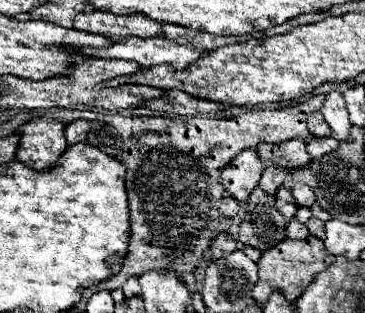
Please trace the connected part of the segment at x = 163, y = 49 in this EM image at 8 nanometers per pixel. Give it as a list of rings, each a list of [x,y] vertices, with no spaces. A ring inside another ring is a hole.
[[[128,37],[126,41],[116,41],[110,47],[96,49],[96,51],[84,51],[84,55],[98,53],[102,59],[128,59],[136,61],[142,67],[154,67],[168,63],[174,69],[188,69],[192,63],[196,63],[202,53],[192,47],[178,45],[174,41],[168,41],[166,37],[152,37],[152,39],[136,39]]]

